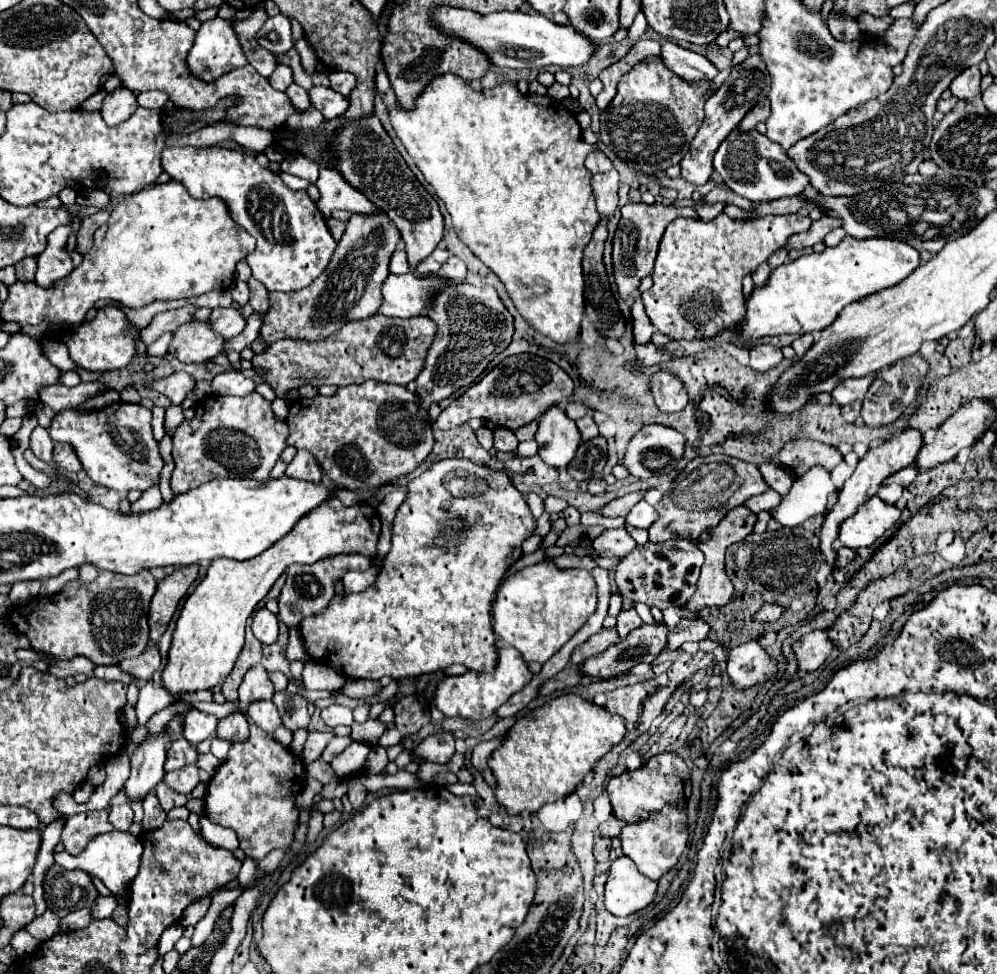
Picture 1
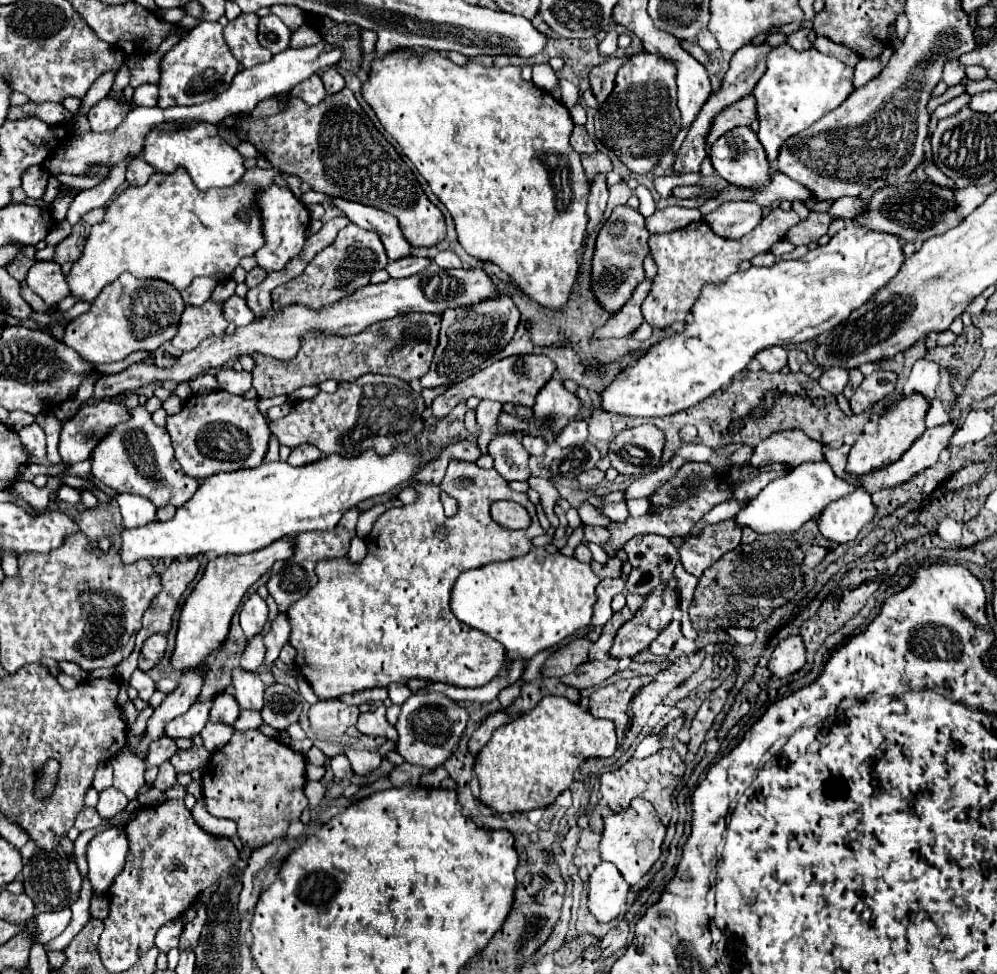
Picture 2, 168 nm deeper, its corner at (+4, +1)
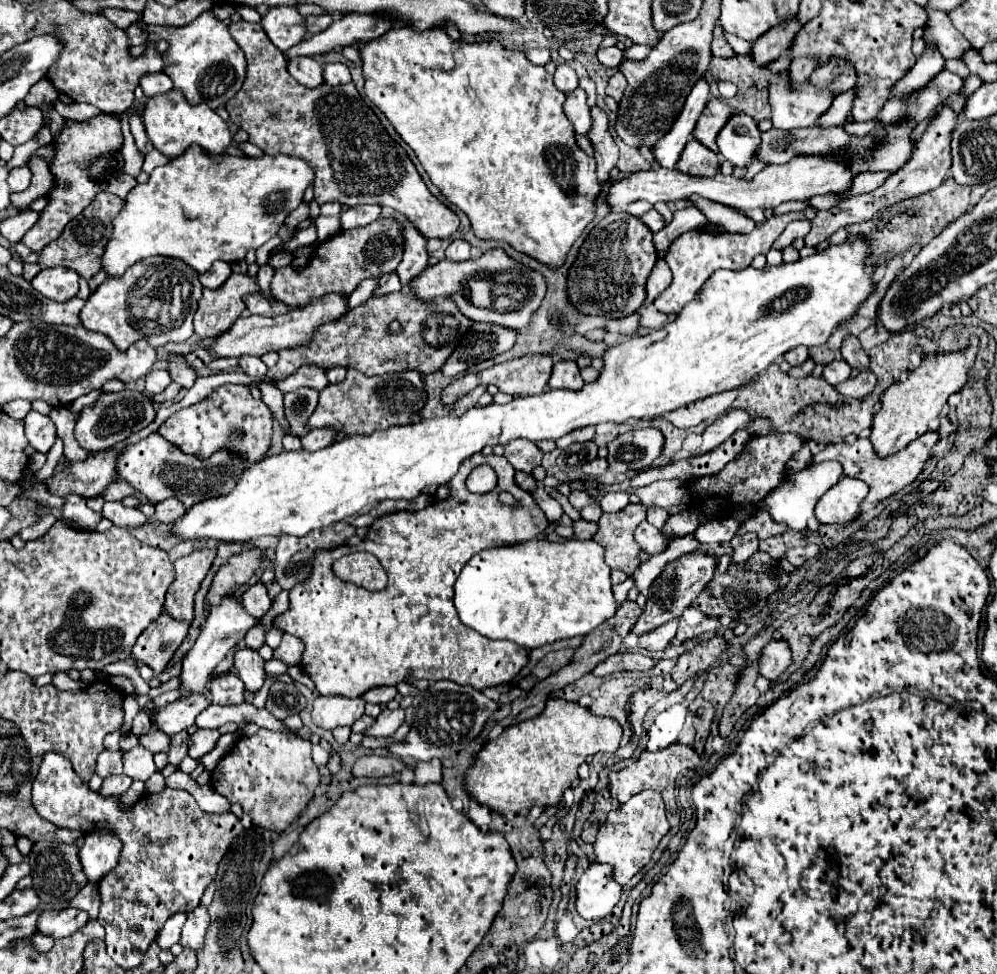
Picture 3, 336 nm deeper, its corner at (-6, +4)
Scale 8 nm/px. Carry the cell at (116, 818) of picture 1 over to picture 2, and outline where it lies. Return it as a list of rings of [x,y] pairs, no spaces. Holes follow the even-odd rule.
[[[106,788],[100,792],[100,800],[98,800],[98,806],[96,810],[100,812],[100,816],[104,818],[110,818],[114,814],[118,814],[120,810],[124,810],[128,804],[128,798],[116,790],[116,788]]]

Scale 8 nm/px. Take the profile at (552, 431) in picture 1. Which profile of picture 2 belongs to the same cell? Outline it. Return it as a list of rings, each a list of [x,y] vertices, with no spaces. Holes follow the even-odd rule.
[[[554,376],[538,392],[536,404],[532,410],[534,410],[534,416],[560,416],[560,424],[556,424],[554,428],[554,432],[558,432],[558,428],[568,424],[568,416],[572,416],[576,408],[580,408],[578,396],[568,392],[562,380]]]

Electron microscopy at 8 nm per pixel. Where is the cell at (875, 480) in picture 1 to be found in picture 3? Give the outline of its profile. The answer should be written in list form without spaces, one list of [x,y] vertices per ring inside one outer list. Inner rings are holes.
[[[972,339],[972,345],[960,353],[938,353],[932,359],[924,359],[920,367],[908,373],[906,381],[898,381],[890,385],[882,395],[882,407],[874,415],[870,441],[878,457],[890,457],[898,453],[898,449],[906,449],[906,445],[928,431],[928,423],[936,419],[952,393],[960,391],[966,383],[966,371],[972,367],[976,357],[978,339]]]

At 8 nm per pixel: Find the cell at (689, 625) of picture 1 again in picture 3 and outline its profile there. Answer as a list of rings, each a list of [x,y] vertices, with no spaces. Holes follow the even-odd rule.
[[[668,621],[666,625],[642,635],[640,647],[648,649],[648,651],[664,651],[670,647],[672,639],[676,637],[676,631],[678,631],[678,621]]]

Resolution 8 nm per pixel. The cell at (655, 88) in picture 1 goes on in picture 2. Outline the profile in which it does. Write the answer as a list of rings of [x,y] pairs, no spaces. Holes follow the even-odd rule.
[[[650,52],[630,56],[616,74],[616,86],[612,94],[598,108],[594,116],[594,126],[596,126],[596,138],[608,150],[612,150],[628,170],[636,174],[646,174],[648,170],[652,170],[656,166],[656,160],[662,158],[672,148],[672,142],[680,132],[680,112],[676,106],[676,68],[672,60],[664,58],[662,54],[650,54]]]

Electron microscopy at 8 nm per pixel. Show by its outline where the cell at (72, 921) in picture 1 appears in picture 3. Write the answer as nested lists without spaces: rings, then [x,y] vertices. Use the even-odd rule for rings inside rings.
[[[76,907],[46,909],[38,917],[38,933],[50,935],[52,939],[62,939],[78,931],[88,919],[90,919],[88,913]]]

